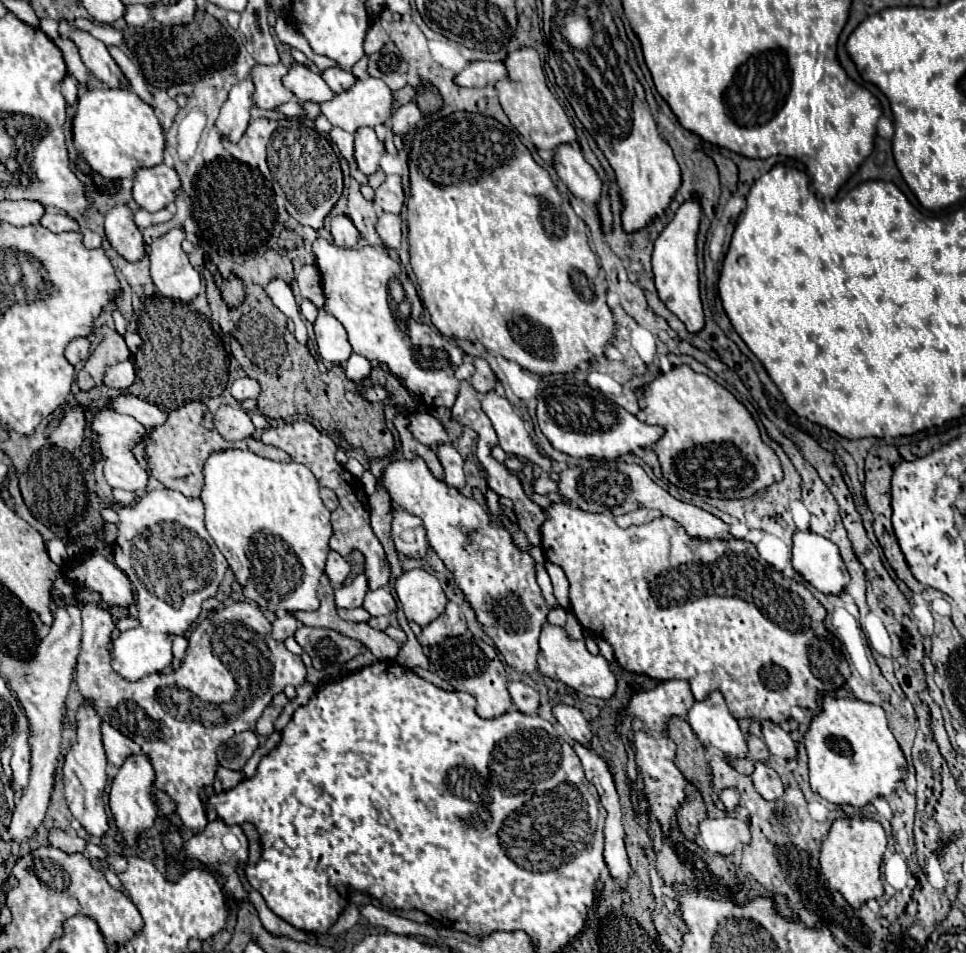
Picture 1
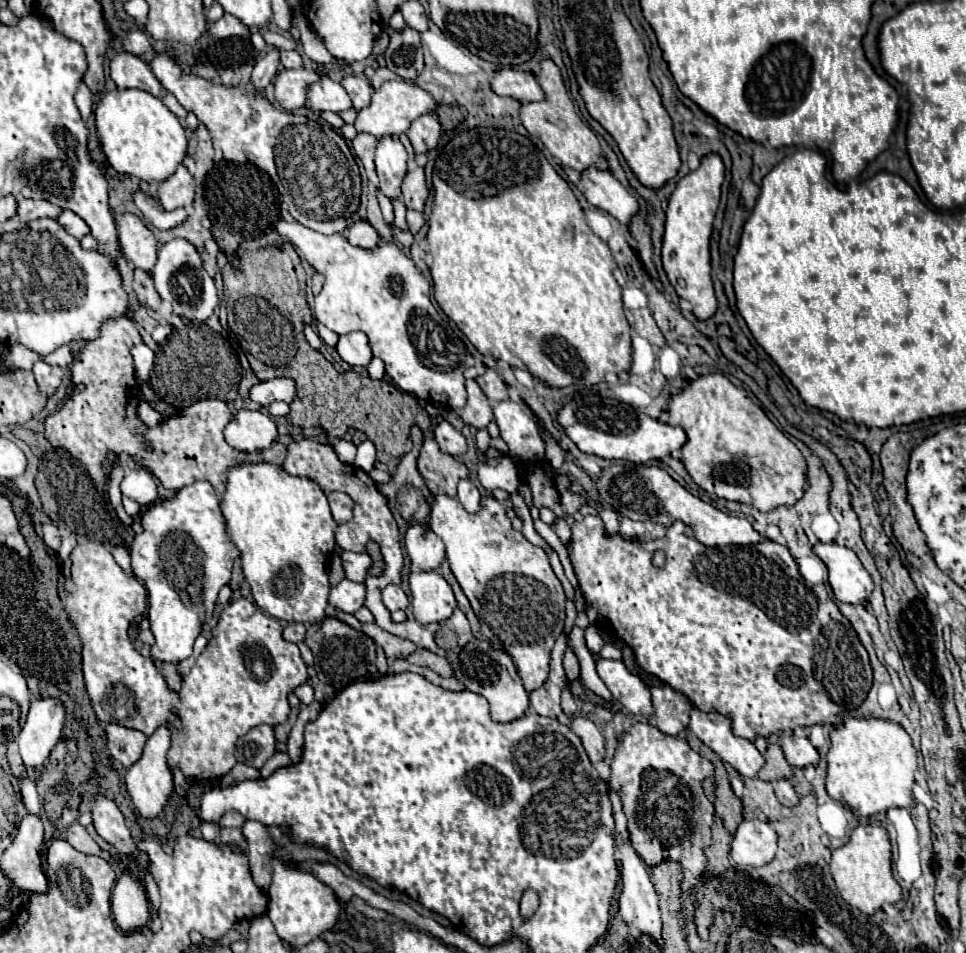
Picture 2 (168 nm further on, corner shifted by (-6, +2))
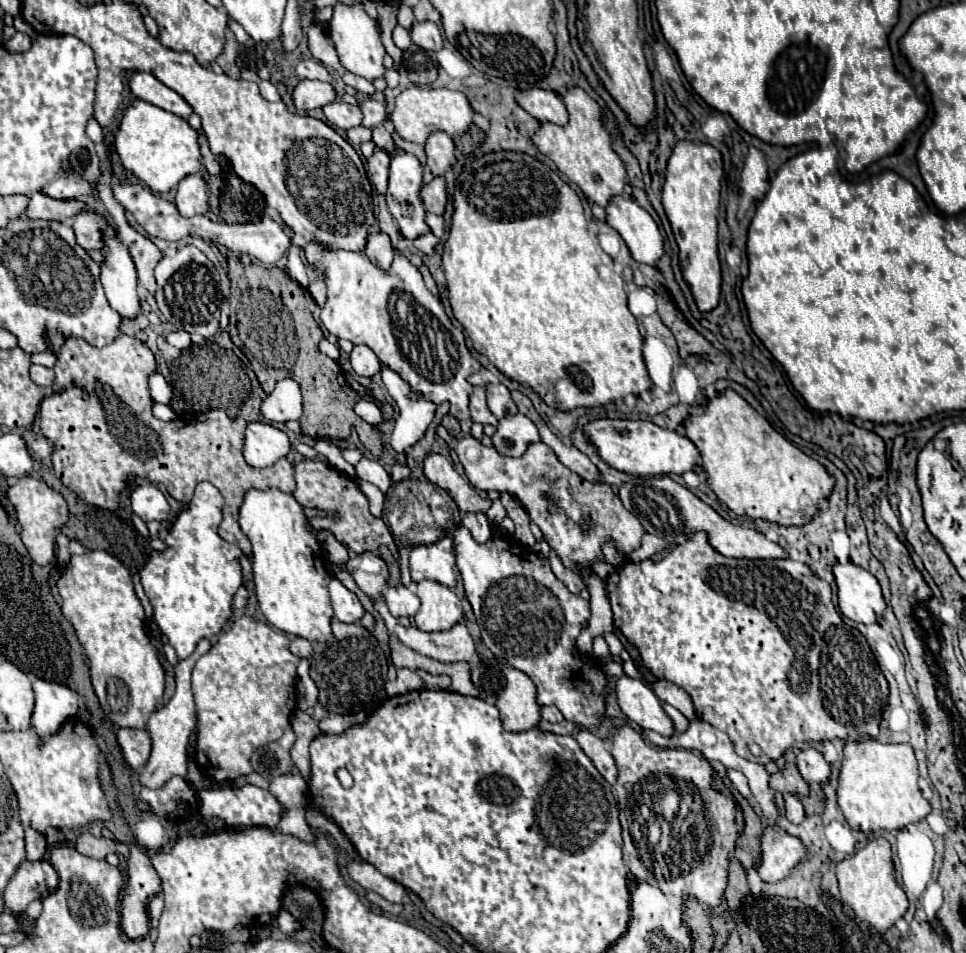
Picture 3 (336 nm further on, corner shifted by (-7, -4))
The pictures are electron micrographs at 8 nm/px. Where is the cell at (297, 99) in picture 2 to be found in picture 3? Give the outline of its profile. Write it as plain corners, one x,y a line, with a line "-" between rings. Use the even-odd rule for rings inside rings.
300,81
300,85
294,89
294,105
298,111
310,111
316,107
324,107
338,99
336,89
330,83
324,81

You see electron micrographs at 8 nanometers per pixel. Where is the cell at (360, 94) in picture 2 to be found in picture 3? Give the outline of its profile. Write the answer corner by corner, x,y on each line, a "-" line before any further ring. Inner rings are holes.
362,99
360,101
360,109
364,113
364,123
362,125
368,127
368,129
374,129
374,127
382,125
388,119
386,107
376,99

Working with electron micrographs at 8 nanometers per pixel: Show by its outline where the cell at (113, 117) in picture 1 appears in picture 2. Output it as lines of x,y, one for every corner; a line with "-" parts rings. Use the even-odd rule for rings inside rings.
115,89
103,93
95,107
95,125
97,125
97,137
101,141
101,149
109,161
109,165
117,173
135,175
143,181
163,181
175,173
177,165
183,161
187,151
187,137
179,123
179,119
151,93
141,89

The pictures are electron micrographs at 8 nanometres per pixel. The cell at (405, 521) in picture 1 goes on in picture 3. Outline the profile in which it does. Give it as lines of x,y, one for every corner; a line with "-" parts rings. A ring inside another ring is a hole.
444,537
432,545
414,547
410,551
410,575
414,583
430,579
440,585
454,587
460,577
460,571
456,567
452,539

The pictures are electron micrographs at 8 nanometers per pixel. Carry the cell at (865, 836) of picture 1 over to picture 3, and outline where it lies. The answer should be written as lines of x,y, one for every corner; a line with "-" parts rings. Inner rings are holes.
880,837
876,841
870,841
866,847
856,851
854,855
836,863
836,875
840,883
842,901
856,913
858,919
866,921
880,933
886,933
890,927
894,927
898,919
904,917
908,909
908,899
902,887
896,883
892,849
886,839

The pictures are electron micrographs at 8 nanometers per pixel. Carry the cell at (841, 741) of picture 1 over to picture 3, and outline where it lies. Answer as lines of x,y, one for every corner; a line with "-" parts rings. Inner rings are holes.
866,739
860,743
848,741
844,747
844,763
840,771
840,781
838,781
838,805
844,811
844,817
848,825
854,831
900,831
910,823
918,823
924,819
932,807
930,803
922,797
920,787
918,787
918,765
916,757
910,745
884,745
876,739

